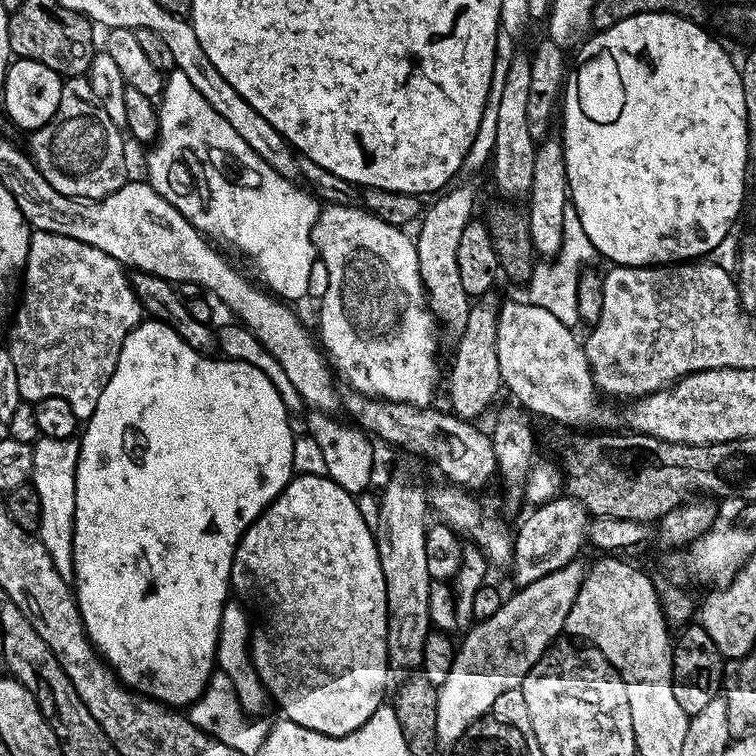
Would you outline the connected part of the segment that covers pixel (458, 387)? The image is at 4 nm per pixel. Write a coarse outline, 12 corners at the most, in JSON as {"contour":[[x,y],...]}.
{"contour":[[495,295],[455,341],[451,411],[475,421],[502,392]]}

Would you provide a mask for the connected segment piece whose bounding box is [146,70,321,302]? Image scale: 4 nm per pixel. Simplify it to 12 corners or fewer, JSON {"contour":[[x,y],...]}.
{"contour":[[167,73],[147,183],[305,299],[321,205]]}

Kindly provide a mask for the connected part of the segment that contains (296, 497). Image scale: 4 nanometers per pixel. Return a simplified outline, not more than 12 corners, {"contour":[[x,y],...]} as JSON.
{"contour":[[293,475],[230,588],[287,719],[345,736],[388,684],[357,497]]}

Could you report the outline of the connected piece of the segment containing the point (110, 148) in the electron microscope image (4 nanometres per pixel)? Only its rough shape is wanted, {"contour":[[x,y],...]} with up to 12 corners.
{"contour":[[61,85],[29,155],[63,196],[121,188],[125,137],[87,87]]}

